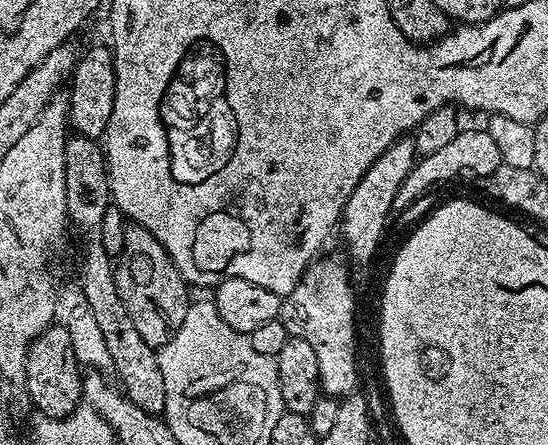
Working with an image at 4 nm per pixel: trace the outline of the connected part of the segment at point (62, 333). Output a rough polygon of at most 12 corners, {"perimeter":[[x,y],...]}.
{"perimeter":[[54,322],[30,343],[26,392],[43,416],[83,399],[76,340]]}

